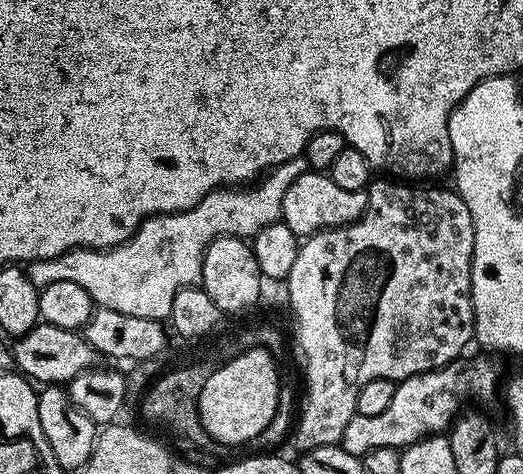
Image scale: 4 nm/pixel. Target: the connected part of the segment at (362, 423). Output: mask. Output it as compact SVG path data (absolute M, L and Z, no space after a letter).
M478 359L474 367L462 361L438 367L435 371L411 373L395 386L388 409L375 415L355 415L350 418L342 434L340 445L348 453L363 456L381 447L407 447L427 435L440 435L449 428L463 410L462 402L475 395L478 399L490 399L500 391L498 367L490 359Z

